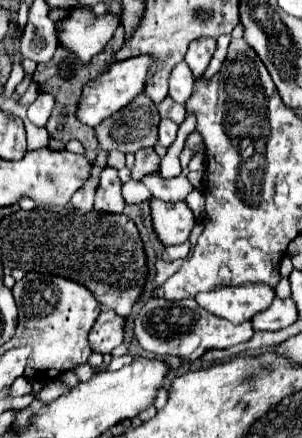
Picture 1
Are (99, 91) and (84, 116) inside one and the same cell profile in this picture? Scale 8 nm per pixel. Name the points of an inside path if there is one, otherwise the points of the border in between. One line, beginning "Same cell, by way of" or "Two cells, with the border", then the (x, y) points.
Same cell, by way of (102, 102)

